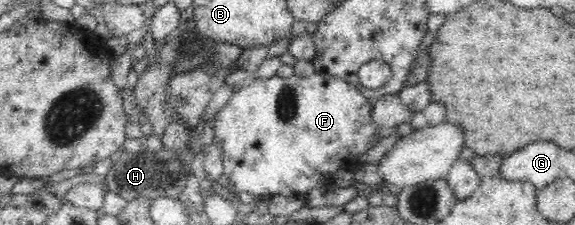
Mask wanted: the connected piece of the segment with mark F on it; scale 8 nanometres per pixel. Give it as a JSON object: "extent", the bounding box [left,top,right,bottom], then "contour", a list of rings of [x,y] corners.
{"extent":[213,73,380,197],"contour":[[[314,73],[306,77],[294,75],[290,77],[272,76],[268,79],[251,78],[249,84],[246,86],[242,85],[240,89],[233,91],[231,98],[213,117],[213,143],[220,144],[222,154],[224,154],[223,174],[230,178],[231,184],[240,192],[246,192],[252,195],[264,195],[266,197],[277,194],[284,197],[300,196],[301,194],[306,196],[308,195],[308,191],[313,188],[320,188],[322,185],[326,185],[326,176],[334,177],[334,174],[340,168],[347,167],[352,169],[354,163],[357,163],[360,168],[364,167],[360,163],[359,157],[367,153],[380,139],[377,135],[375,136],[376,130],[379,127],[372,121],[373,103],[374,99],[369,99],[365,95],[362,95],[351,83],[343,79],[338,79],[329,73]]]}

